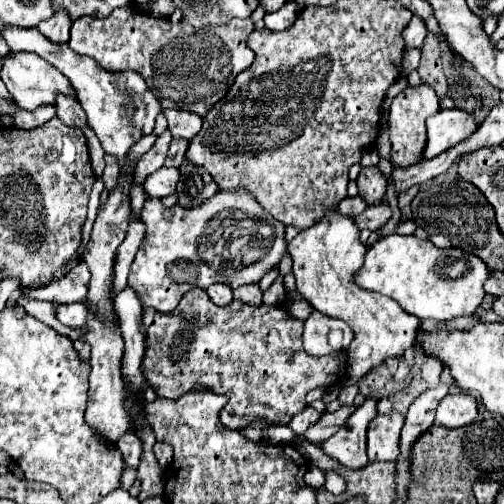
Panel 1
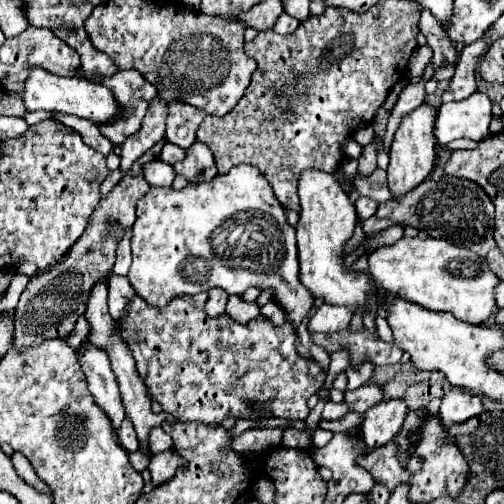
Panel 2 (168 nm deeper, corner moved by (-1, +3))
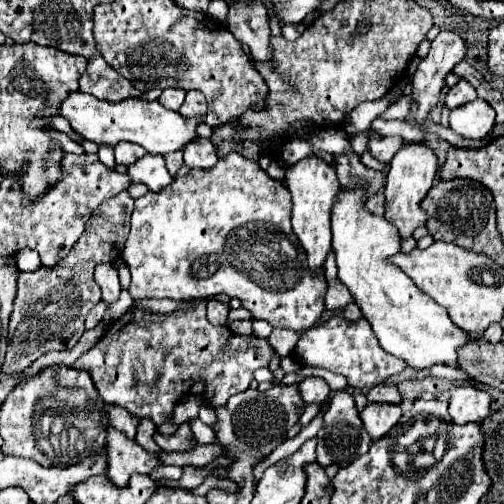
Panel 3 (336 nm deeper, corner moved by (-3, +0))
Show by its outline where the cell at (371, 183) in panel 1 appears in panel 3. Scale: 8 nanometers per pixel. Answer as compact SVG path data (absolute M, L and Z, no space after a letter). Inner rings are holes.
M376 137L368 141L368 149L372 153L374 159L382 161L382 163L390 163L390 159L396 155L396 151L400 149L400 145L404 143L402 137Z

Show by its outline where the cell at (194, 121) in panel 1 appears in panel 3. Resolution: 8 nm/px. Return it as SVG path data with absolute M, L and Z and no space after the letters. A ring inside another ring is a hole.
M188 91L186 93L186 101L180 107L180 115L184 119L194 119L196 117L196 119L204 121L204 117L206 117L206 99L202 97L202 93Z

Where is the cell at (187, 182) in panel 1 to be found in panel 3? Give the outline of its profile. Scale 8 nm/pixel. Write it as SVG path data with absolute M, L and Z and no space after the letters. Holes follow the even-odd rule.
M210 139L190 141L184 147L184 165L188 165L190 169L212 169L216 161L216 149Z

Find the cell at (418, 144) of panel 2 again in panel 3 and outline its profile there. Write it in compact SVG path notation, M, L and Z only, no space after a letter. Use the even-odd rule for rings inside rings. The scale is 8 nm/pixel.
M404 143L402 149L394 155L390 161L390 169L386 175L386 221L398 227L402 239L410 237L412 231L420 225L424 225L426 215L420 209L420 201L426 197L428 189L432 187L432 181L438 171L438 157L426 143Z

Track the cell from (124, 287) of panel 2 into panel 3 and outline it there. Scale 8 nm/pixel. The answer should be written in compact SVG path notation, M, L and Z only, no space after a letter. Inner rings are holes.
M100 263L94 275L96 275L96 281L98 281L100 289L102 289L102 299L104 299L108 305L116 303L118 297L120 297L120 291L122 291L116 269L114 269L110 263Z

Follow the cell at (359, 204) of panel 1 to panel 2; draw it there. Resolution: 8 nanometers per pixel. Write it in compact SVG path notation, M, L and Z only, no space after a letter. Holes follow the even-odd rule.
M360 196L354 206L356 206L356 212L358 212L358 216L360 216L362 220L368 220L368 218L374 216L376 210L378 210L378 202L374 202L372 198L364 198L364 196Z

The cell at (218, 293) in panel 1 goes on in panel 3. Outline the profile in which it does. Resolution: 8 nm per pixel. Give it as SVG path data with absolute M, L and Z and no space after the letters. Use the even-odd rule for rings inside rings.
M216 299L208 301L208 321L214 325L224 325L228 321L228 307Z

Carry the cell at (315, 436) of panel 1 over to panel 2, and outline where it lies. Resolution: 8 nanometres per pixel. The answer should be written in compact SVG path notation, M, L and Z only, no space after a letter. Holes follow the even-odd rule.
M364 384L358 390L344 392L344 402L360 414L364 414L364 410L368 410L370 406L374 406L382 400L384 400L384 392L380 386L374 386L374 384Z

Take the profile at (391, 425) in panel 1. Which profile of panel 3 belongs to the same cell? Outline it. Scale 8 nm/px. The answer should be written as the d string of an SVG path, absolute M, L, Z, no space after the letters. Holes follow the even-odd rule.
M370 403L360 413L360 419L370 433L372 441L382 439L394 425L398 425L402 417L400 405L386 405L386 403Z

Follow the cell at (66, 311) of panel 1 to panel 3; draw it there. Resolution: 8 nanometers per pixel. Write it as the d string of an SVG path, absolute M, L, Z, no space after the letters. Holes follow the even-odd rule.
M108 427L106 439L108 451L108 473L114 477L114 485L126 485L132 473L148 475L156 465L156 455L144 451L138 443L130 441L122 431Z

